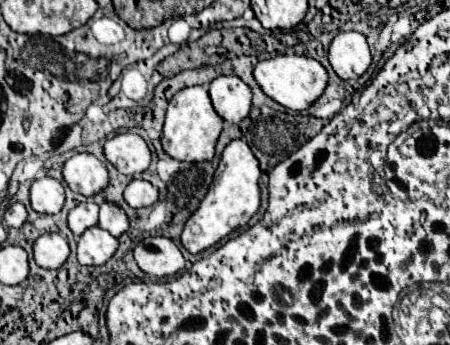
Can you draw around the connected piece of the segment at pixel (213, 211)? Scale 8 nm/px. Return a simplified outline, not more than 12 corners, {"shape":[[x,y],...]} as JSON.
{"shape":[[231,140],[181,244],[199,254],[259,210],[259,162]]}

